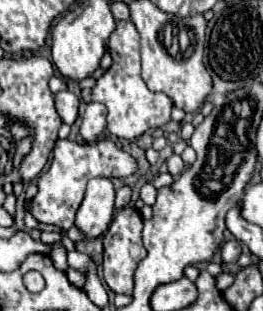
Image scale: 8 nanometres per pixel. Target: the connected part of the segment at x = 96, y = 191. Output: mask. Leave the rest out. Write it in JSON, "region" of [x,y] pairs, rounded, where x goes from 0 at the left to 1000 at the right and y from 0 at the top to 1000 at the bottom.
{"region":[[[376,569],[331,588],[323,640],[285,698],[285,730],[323,756],[331,775],[376,768],[414,736],[437,678],[430,653],[437,653],[437,608],[414,576]]]}

